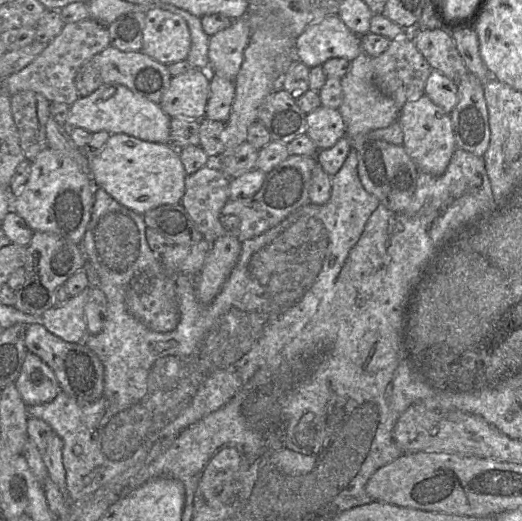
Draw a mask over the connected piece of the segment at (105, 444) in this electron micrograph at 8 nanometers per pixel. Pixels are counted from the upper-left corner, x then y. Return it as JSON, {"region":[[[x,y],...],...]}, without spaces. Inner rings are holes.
{"region":[[[351,149],[340,170],[335,175],[330,176],[331,196],[327,203],[323,205],[309,203],[291,213],[278,225],[263,234],[242,242],[241,252],[236,265],[233,267],[220,292],[210,304],[201,304],[196,297],[197,276],[178,275],[176,293],[180,319],[176,328],[170,332],[156,332],[149,329],[129,313],[125,304],[125,295],[129,282],[137,273],[143,270],[161,271],[165,269],[159,260],[159,256],[156,255],[148,245],[145,236],[147,226],[143,216],[118,203],[101,187],[95,187],[91,217],[81,242],[81,250],[99,277],[99,288],[104,292],[107,299],[107,317],[103,329],[98,334],[88,334],[83,344],[87,345],[98,356],[104,366],[104,393],[96,402],[79,403],[65,392],[60,391],[51,402],[28,406],[27,408],[29,414],[48,423],[54,432],[63,440],[62,462],[65,468],[66,487],[70,501],[81,500],[92,495],[130,467],[145,461],[152,446],[157,441],[164,438],[176,438],[184,429],[201,420],[206,415],[220,409],[237,394],[257,370],[274,359],[283,348],[302,331],[317,312],[324,295],[335,284],[350,250],[359,240],[369,217],[380,204],[380,201],[375,196],[363,188],[359,180],[357,166],[358,160],[356,152]]]}

